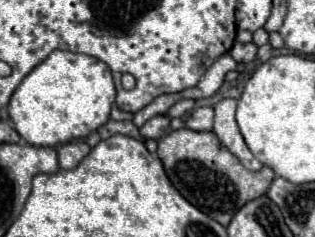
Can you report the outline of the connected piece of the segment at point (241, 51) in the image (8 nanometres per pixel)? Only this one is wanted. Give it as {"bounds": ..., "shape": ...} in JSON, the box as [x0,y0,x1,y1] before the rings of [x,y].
{"bounds":[230,43,258,63],"shape":[[[236,43],[232,49],[230,49],[230,55],[238,61],[238,63],[248,63],[248,61],[252,61],[254,57],[256,57],[256,51],[258,51],[258,47],[256,47],[256,43]]]}

